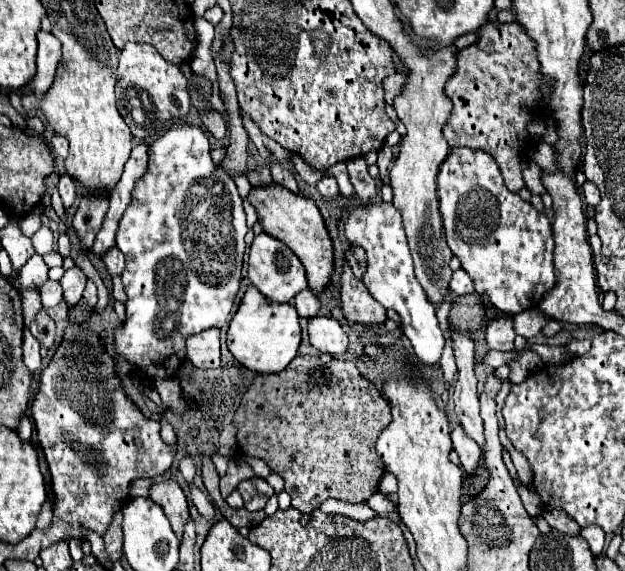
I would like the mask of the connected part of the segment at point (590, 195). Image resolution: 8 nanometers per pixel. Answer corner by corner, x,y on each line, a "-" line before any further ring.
586,182
586,184
582,186
582,192
584,192
586,204
590,204
590,206
598,206
598,204
600,204
600,190
596,188
594,182

